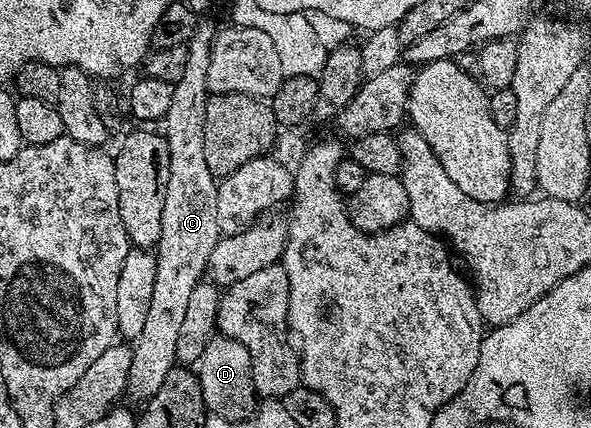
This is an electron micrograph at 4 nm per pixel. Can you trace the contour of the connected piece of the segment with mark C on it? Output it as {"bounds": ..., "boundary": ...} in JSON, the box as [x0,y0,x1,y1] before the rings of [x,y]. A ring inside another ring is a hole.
{"bounds":[126,18,220,402],"boundary":[[[210,18],[199,21],[189,44],[186,45],[186,61],[180,78],[174,83],[168,114],[160,121],[161,131],[168,142],[168,186],[164,190],[164,214],[160,222],[160,238],[156,245],[156,278],[152,286],[152,302],[148,302],[148,318],[144,322],[144,330],[140,330],[132,340],[130,369],[126,375],[126,392],[134,395],[139,402],[150,400],[152,394],[156,394],[156,390],[160,390],[164,383],[164,374],[168,374],[168,370],[175,367],[176,338],[180,335],[180,325],[188,306],[188,297],[207,275],[206,263],[220,238],[216,222],[216,194],[219,181],[212,174],[212,170],[208,170],[208,162],[204,159],[204,110],[208,99],[208,62],[218,28],[206,19]]]}

